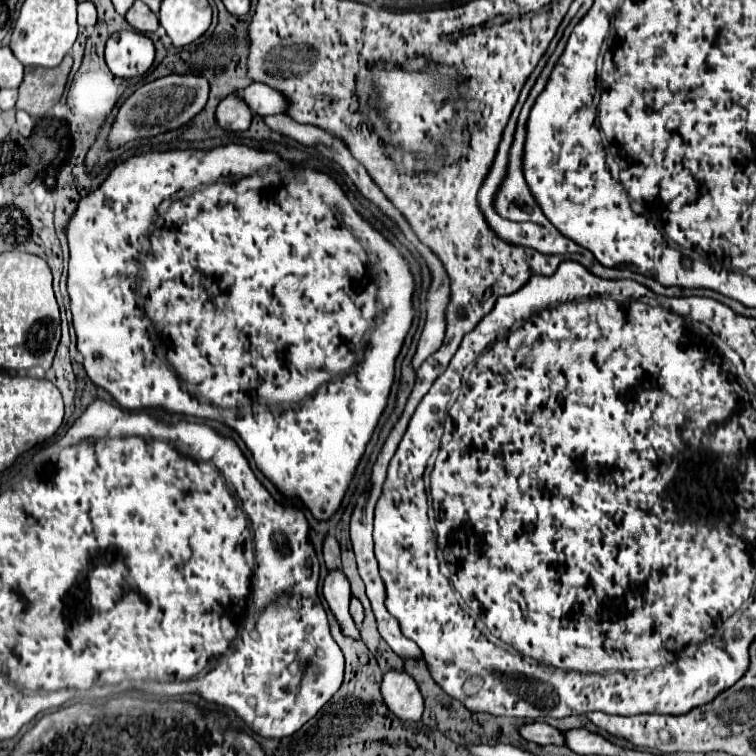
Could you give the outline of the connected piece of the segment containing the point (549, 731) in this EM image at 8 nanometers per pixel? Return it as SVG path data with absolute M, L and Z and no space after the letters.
M530 723L530 725L520 725L518 727L518 733L526 739L526 741L532 741L532 743L538 743L538 745L564 745L564 739L562 739L562 733L546 723Z

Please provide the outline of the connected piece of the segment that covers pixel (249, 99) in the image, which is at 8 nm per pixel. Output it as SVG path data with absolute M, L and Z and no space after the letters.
M252 83L246 89L240 91L242 101L250 107L252 113L256 115L276 115L282 113L286 109L286 99L282 99L282 95L278 95L278 91L264 87L262 83Z

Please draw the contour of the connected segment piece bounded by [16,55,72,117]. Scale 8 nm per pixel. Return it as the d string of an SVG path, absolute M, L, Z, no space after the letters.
M70 55L54 69L26 67L16 109L22 109L32 117L46 115L46 111L60 101L70 69L72 69Z

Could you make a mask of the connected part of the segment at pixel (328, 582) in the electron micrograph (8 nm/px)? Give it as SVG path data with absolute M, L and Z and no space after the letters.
M338 569L328 571L328 575L324 579L322 593L324 593L324 599L326 599L328 607L332 609L332 613L340 621L344 635L360 639L360 633L354 627L354 621L352 621L352 617L348 613L348 603L350 603L352 593L350 593L350 581L346 579L346 575L342 571L338 571Z

